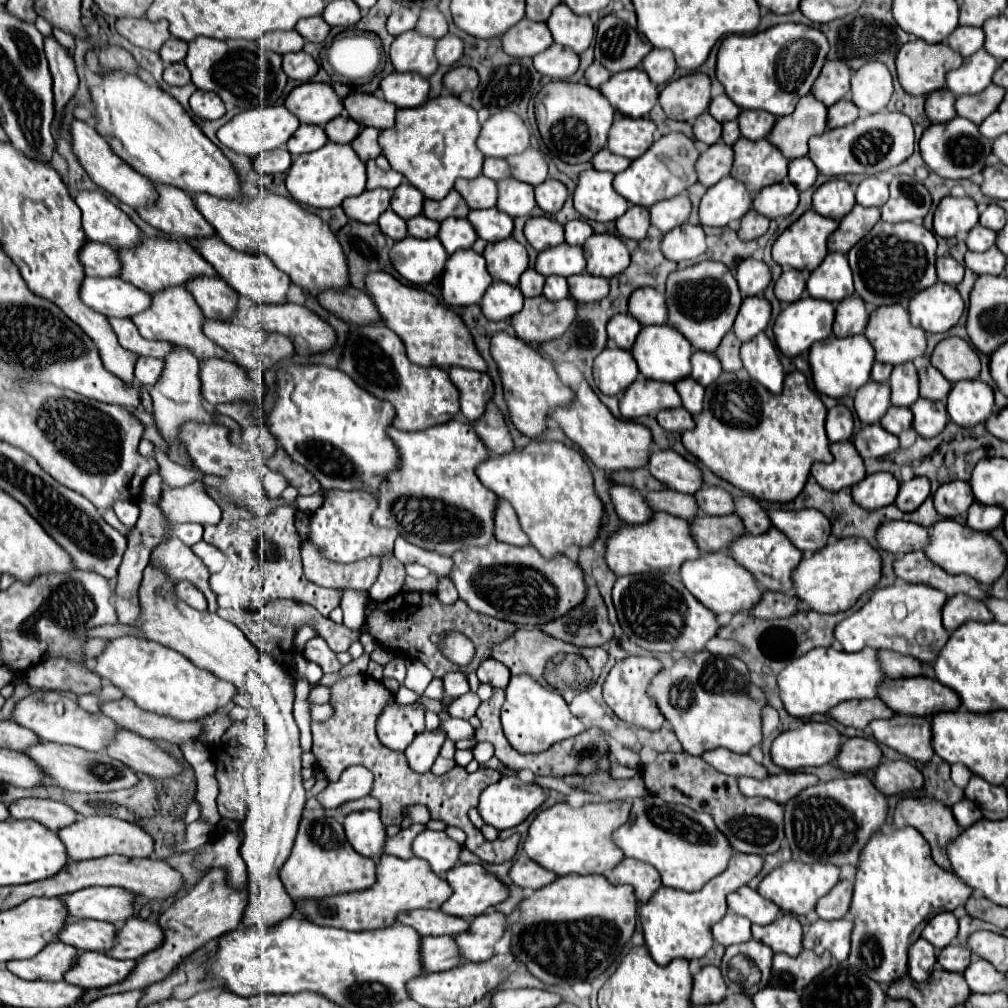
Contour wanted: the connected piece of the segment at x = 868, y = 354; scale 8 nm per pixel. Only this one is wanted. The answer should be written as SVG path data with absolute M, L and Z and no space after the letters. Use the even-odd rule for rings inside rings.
M828 336L828 340L820 340L820 344L812 344L810 348L810 368L812 380L820 394L830 398L854 396L854 392L870 380L870 370L874 364L874 348L868 344L866 336Z

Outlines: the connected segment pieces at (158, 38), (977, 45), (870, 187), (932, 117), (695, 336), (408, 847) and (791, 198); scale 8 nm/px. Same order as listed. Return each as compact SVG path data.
M120 18L116 20L116 32L126 40L130 40L134 46L154 50L154 52L158 52L160 46L170 38L166 20L150 22L146 18L140 18L140 20Z
M958 26L946 40L946 44L960 52L962 56L972 56L978 52L984 44L984 32L982 28L972 28L972 26Z
M868 176L856 190L856 202L860 206L882 206L888 200L888 184L876 176Z
M940 88L932 94L926 96L926 116L930 122L948 122L956 116L954 110L954 100L956 96L952 96L952 92L948 92L948 88Z
M712 260L698 262L684 270L672 272L666 282L668 326L682 332L694 350L716 352L724 334L732 330L740 302L742 296L736 278L722 262L712 262Z
M412 824L410 828L400 830L398 836L386 840L386 854L398 856L398 858L412 858L412 856L414 856L414 852L412 852L412 842L414 842L414 838L416 838L422 830L426 830L424 824Z
M782 180L780 184L772 184L754 196L756 212L760 212L770 220L792 214L796 206L798 206L798 190L788 180Z

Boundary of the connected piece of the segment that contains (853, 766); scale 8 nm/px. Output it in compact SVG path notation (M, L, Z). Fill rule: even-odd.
M848 738L842 742L842 750L836 758L838 766L844 772L862 772L862 770L872 770L880 764L882 760L882 750L874 740L866 738Z

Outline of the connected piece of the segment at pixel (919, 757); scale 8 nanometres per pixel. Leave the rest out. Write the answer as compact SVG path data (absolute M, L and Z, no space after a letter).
M898 714L890 720L874 720L870 728L880 744L894 748L910 760L928 764L934 756L930 718Z

